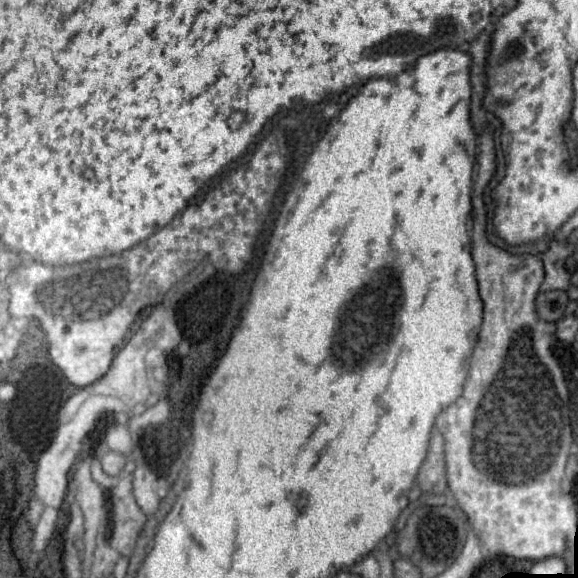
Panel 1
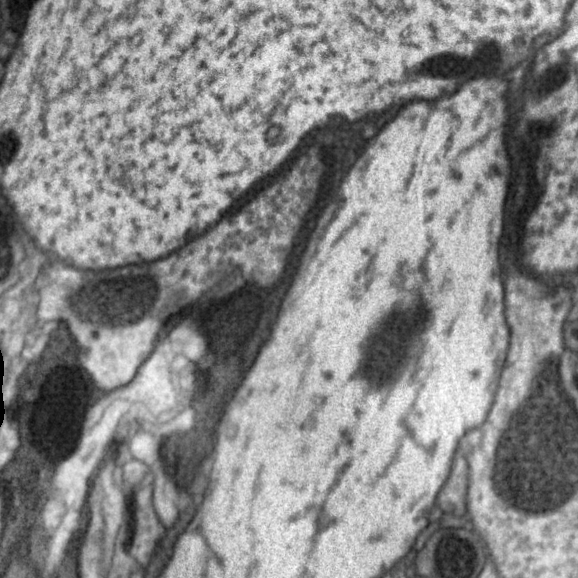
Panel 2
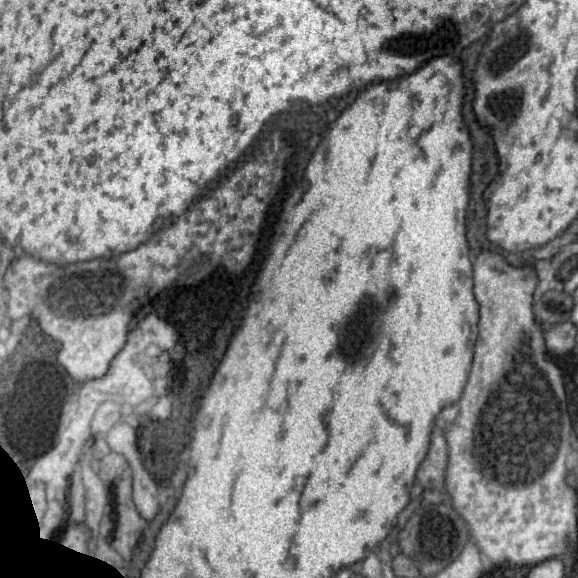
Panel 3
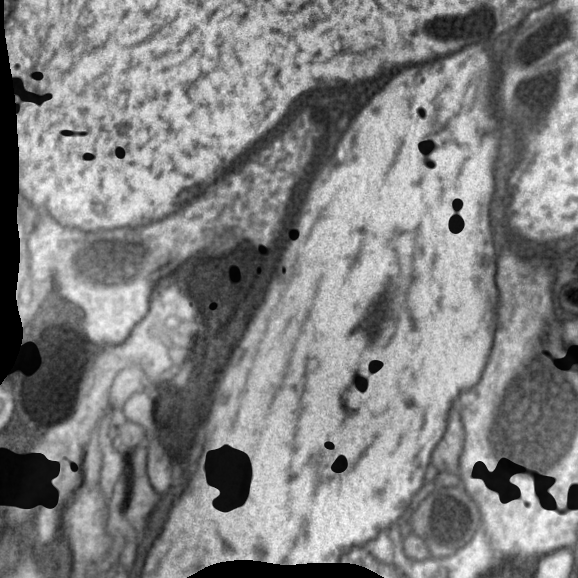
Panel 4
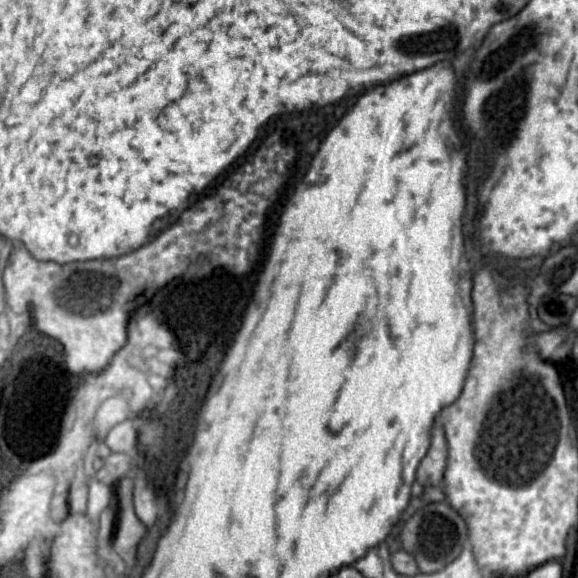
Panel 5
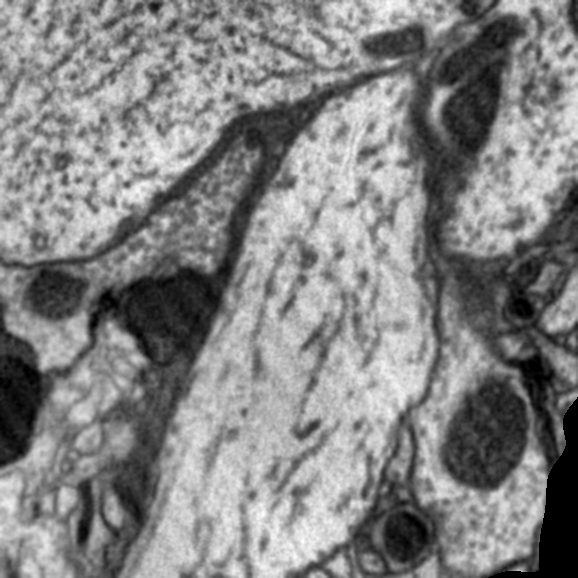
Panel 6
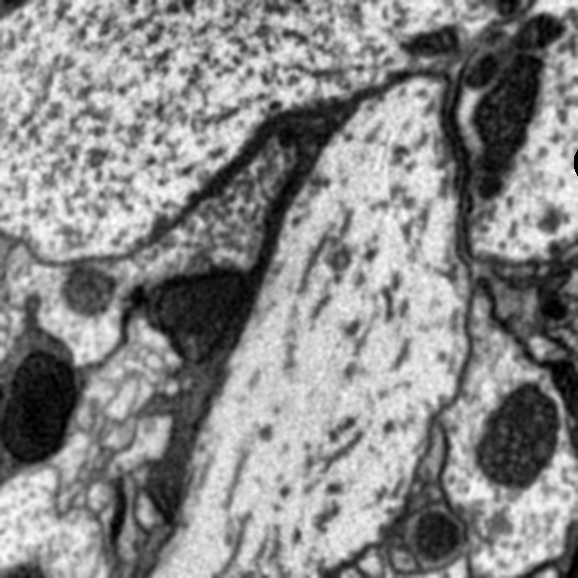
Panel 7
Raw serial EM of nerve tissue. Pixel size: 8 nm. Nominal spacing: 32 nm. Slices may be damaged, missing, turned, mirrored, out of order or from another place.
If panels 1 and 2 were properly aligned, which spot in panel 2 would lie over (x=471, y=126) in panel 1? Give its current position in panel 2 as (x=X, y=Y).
(x=508, y=151)

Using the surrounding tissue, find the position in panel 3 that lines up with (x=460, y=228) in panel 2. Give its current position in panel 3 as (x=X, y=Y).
(x=426, y=205)

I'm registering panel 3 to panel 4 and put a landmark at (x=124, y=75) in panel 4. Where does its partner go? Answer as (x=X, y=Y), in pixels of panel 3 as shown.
(x=92, y=106)

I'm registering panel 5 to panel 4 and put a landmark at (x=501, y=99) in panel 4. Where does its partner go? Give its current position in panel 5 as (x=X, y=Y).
(x=470, y=113)

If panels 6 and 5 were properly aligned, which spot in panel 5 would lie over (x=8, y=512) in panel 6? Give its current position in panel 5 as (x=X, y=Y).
(x=40, y=509)

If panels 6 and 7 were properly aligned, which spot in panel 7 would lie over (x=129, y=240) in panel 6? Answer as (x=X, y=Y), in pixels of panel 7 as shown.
(x=162, y=238)

